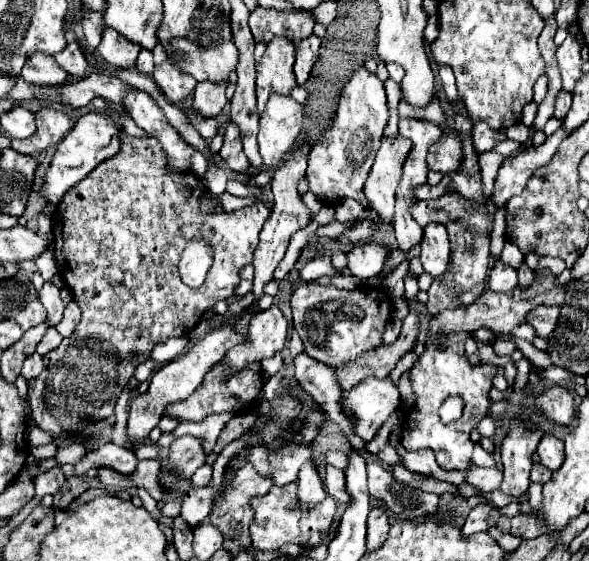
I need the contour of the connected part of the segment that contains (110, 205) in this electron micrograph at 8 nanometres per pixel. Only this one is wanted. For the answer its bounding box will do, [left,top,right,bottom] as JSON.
[29,133,269,439]

